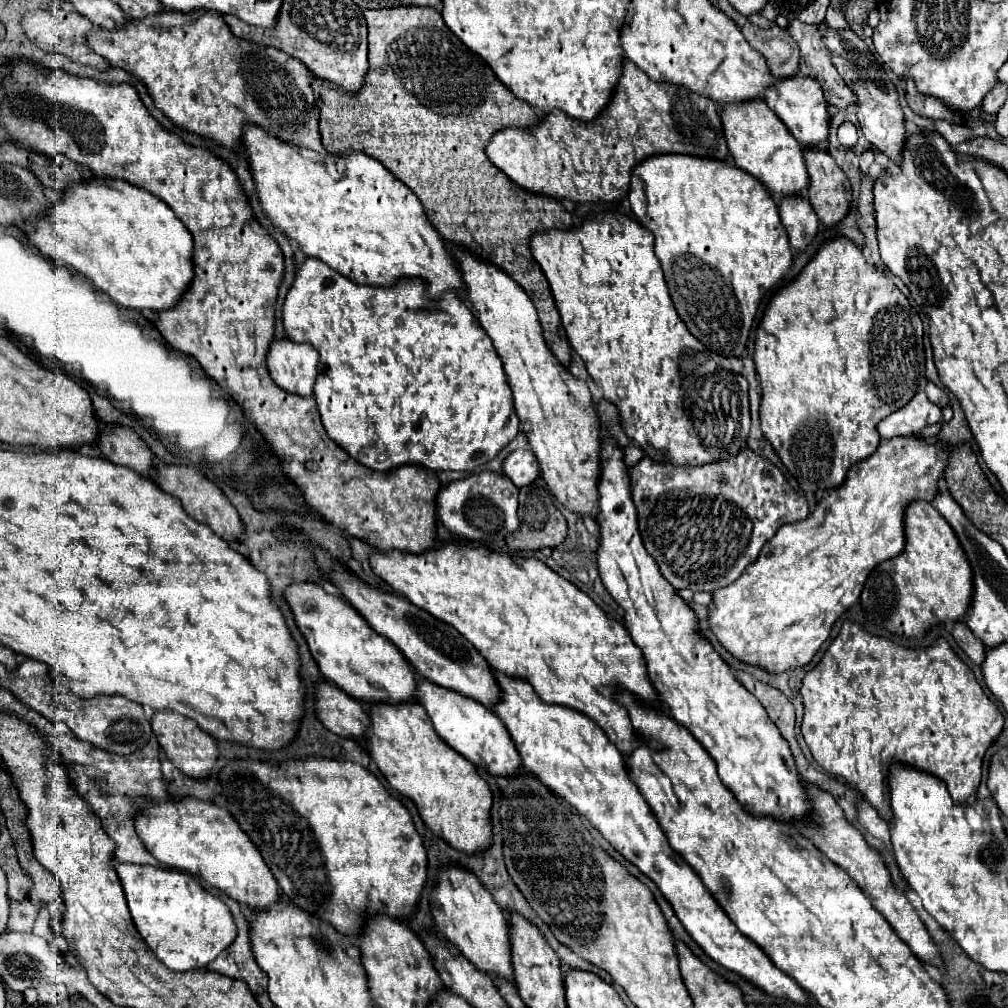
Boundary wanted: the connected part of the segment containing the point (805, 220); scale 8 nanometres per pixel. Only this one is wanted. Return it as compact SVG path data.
M793 196L793 198L781 200L779 214L781 214L781 222L789 234L791 246L799 252L805 250L813 242L813 238L817 236L817 230L819 230L819 218L813 212L807 198Z

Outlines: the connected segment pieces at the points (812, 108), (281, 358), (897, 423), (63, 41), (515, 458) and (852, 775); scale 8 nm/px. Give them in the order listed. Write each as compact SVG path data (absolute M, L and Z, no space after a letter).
M797 74L795 78L777 80L777 84L765 94L765 102L769 104L769 108L773 108L777 118L787 126L787 130L805 150L807 148L827 150L827 138L829 138L827 102L825 102L821 86L813 78L805 78L805 76Z
M289 338L273 340L267 352L267 368L277 386L287 392L311 396L317 378L319 352L309 344L295 344Z
M917 392L909 404L905 404L901 410L889 414L885 420L879 422L877 430L881 438L897 438L897 436L909 436L921 432L925 426L941 422L941 408L933 402L929 402L925 392Z
M63 6L63 8L53 8L53 10L45 10L45 12L33 12L33 14L27 14L21 22L27 38L37 44L41 50L45 52L57 52L57 54L63 54L67 58L71 58L73 62L79 62L79 64L85 64L85 66L93 66L97 70L109 70L111 66L107 64L105 58L97 56L89 46L87 46L87 32L91 30L97 30L97 26L93 22L89 22L89 18L77 14L77 10L73 10L71 6Z
M519 448L507 456L507 460L503 462L503 472L511 478L511 482L517 488L521 488L521 486L535 482L541 474L541 468L531 450Z
M845 622L839 636L831 642L831 646L827 648L827 652L823 654L821 662L803 678L803 686L801 686L801 696L803 696L803 704L805 704L805 716L803 716L803 724L801 724L801 732L803 738L813 754L813 758L833 776L841 776L845 780L845 784L849 788L853 788L855 792L859 792L877 812L883 820L891 822L893 814L891 814L891 806L889 806L889 782L887 782L887 770L891 768L891 764L905 764L911 768L917 768L921 772L927 772L939 780L943 780L949 788L949 794L953 798L955 804L967 804L967 800L977 792L979 782L981 782L981 772L983 772L983 756L987 752L987 748L997 740L997 736L1003 730L1005 718L1001 714L1001 710L995 706L995 702L989 700L989 696L983 692L983 688L979 686L979 682L975 680L975 674L969 670L969 666L951 650L951 646L945 640L939 640L935 646L927 648L927 650L907 650L901 646L895 646L893 642L889 642L887 638L875 638L871 634L867 634L859 624L855 622Z

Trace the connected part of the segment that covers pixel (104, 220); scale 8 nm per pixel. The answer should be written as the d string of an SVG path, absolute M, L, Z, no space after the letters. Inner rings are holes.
M93 178L87 184L67 190L59 204L51 210L51 220L33 222L35 232L29 234L29 242L53 262L63 262L69 268L85 274L99 290L129 310L165 312L175 306L189 290L195 278L193 270L193 236L175 212L157 196L143 188L137 188L123 180Z

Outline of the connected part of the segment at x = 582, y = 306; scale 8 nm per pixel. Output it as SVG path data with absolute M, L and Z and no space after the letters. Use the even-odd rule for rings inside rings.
M597 214L581 228L533 236L531 252L549 280L571 348L585 362L605 400L617 406L623 432L649 458L675 466L703 466L731 458L747 446L751 426L747 380L731 368L727 358L707 350L683 326L653 252L653 234L647 228L623 214Z

